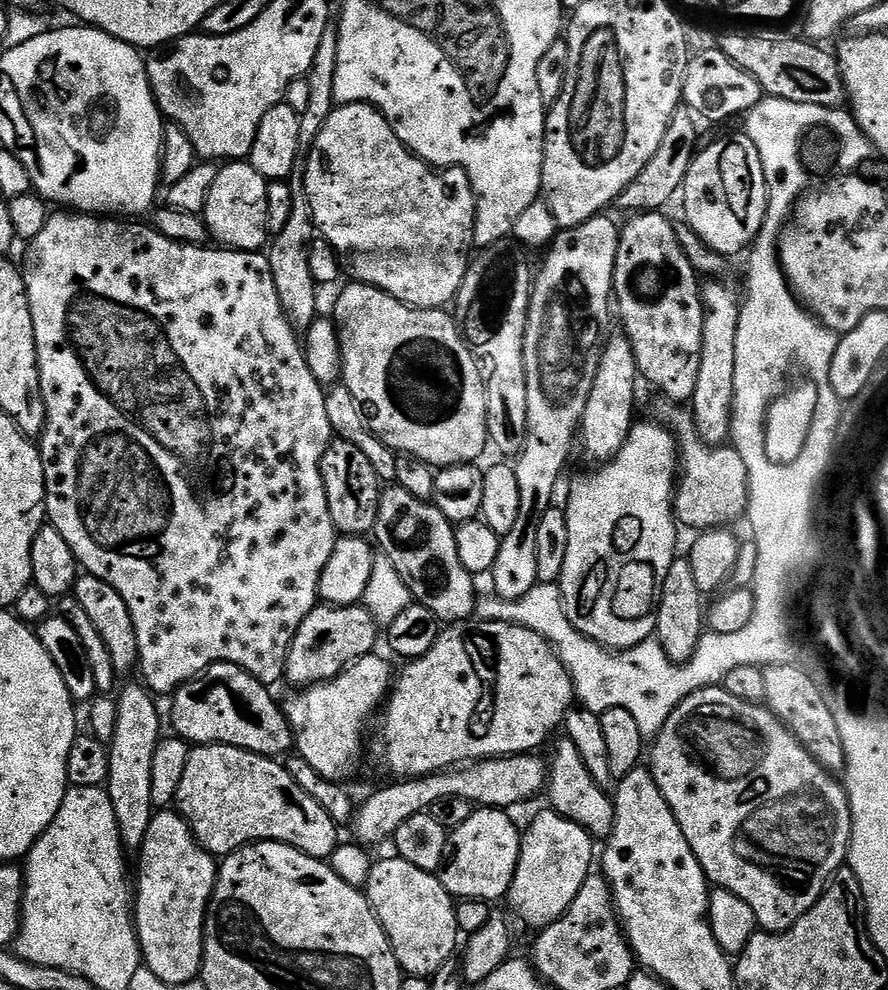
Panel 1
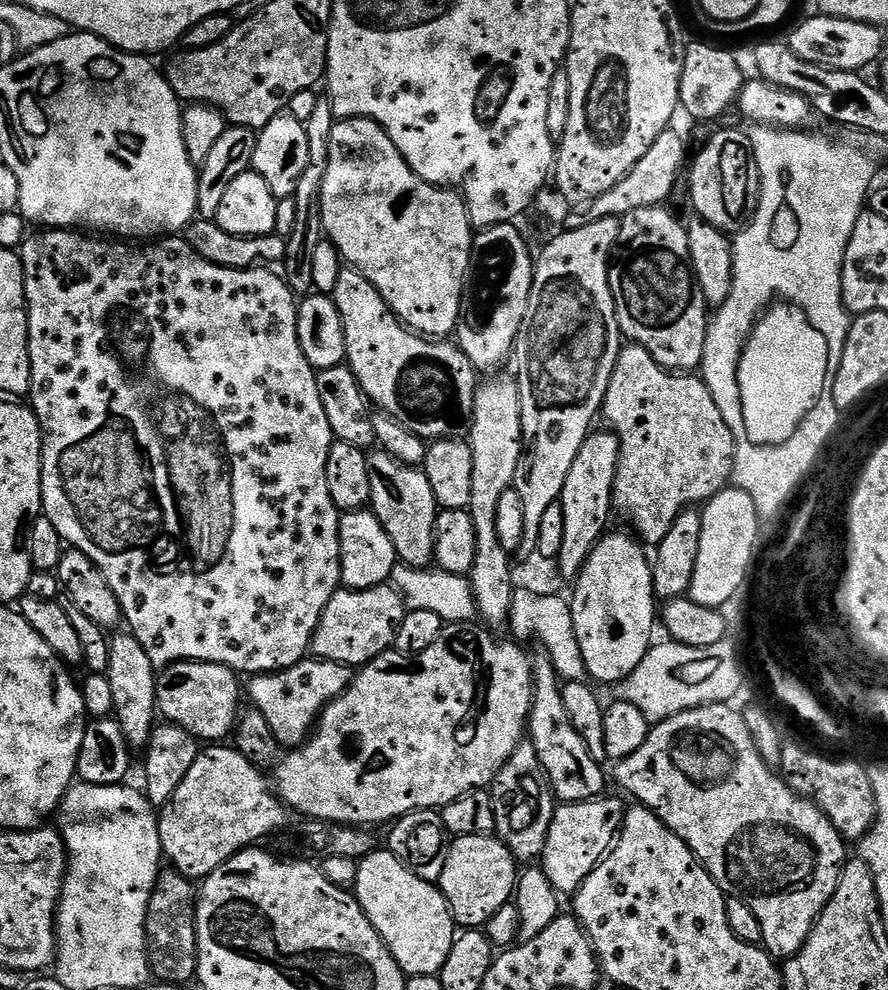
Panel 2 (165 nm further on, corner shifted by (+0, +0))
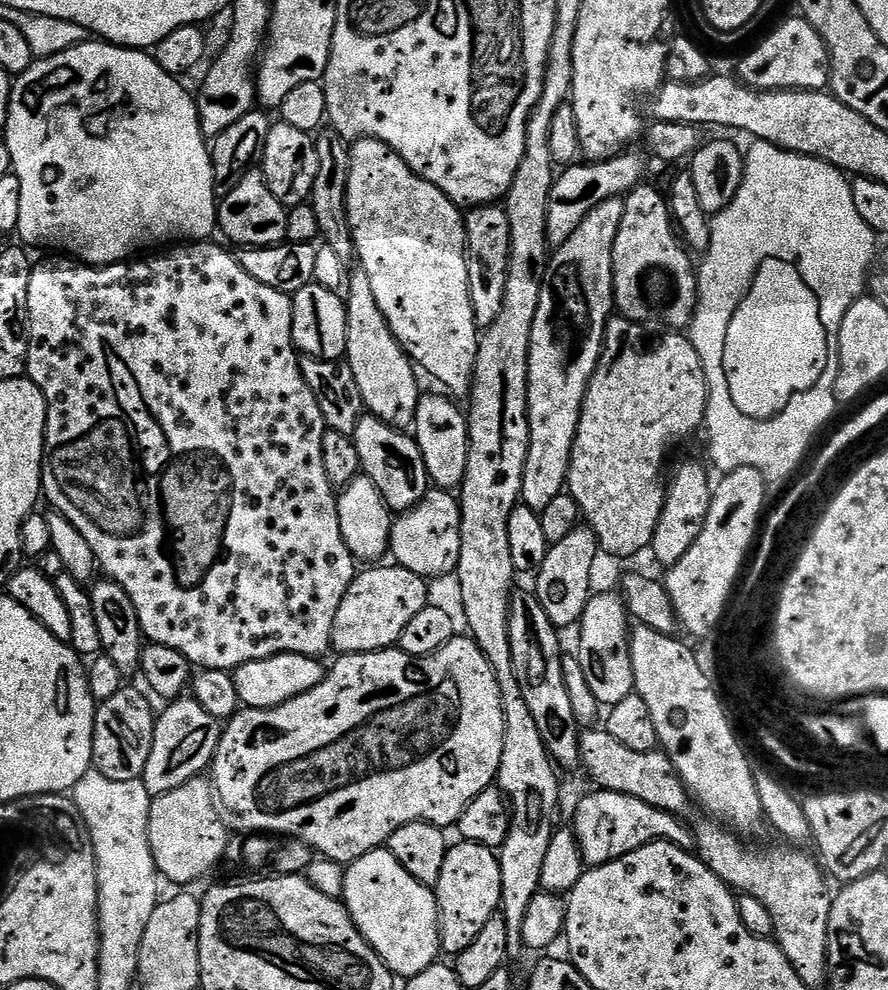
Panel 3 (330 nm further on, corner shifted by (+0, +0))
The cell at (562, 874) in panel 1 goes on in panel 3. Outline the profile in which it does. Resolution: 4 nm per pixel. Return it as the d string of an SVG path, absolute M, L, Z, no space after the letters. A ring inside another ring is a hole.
M592 790L589 796L577 802L570 827L576 834L585 865L595 866L609 864L656 840L667 840L669 844L691 849L694 844L693 829L687 828L680 819L677 813L650 806L650 802L642 802L642 798L634 798L630 794Z

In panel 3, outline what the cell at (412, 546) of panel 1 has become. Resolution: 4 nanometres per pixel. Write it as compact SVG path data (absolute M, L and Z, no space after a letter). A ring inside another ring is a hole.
M363 415L351 434L354 446L358 446L360 471L378 486L378 494L393 513L399 514L412 508L428 493L430 481L426 474L426 462L422 462L422 450L408 432L399 432L386 426L378 418Z

